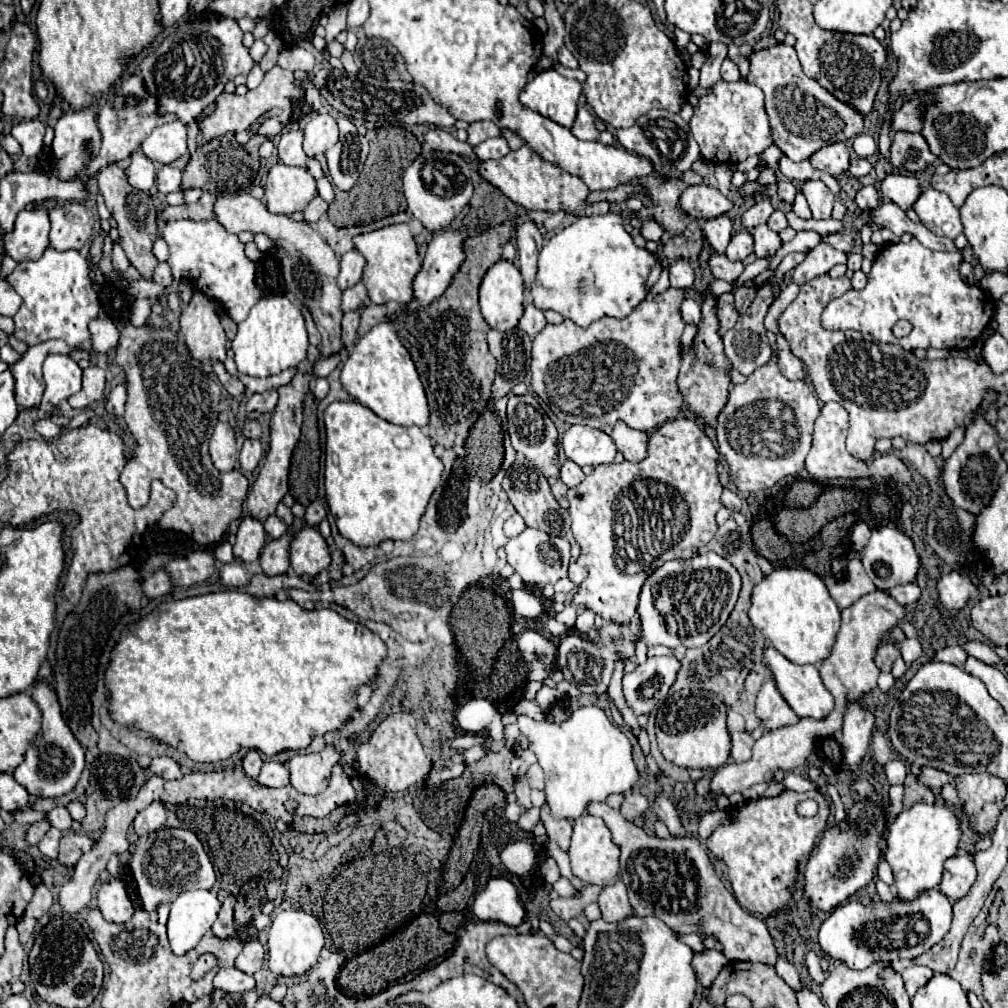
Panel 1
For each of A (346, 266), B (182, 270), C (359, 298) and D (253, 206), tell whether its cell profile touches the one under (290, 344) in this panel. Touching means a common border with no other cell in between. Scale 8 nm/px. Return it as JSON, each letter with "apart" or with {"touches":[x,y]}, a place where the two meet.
{"A":"apart","B":{"touches":[249,311]},"C":"apart","D":{"touches":[293,300]}}

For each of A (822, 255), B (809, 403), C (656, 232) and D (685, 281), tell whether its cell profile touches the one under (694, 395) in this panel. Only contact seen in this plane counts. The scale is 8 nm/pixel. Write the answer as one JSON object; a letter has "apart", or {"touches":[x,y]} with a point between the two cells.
{"A":"apart","B":{"touches":[723,406]},"C":"apart","D":"apart"}

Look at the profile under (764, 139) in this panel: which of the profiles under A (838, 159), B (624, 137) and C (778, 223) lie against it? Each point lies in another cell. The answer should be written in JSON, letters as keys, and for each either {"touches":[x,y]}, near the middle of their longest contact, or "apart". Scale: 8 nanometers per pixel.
{"A":"apart","B":{"touches":[694,139]},"C":"apart"}

